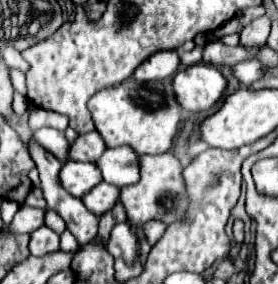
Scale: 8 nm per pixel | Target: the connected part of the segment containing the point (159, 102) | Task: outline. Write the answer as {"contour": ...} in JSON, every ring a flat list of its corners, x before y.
{"contour":[[133,78,109,86,97,92,89,100,89,112,95,122,95,130,105,140,107,148,131,146,139,156,163,154,171,148,171,140,181,120,179,104,173,98,169,82,137,82]]}

